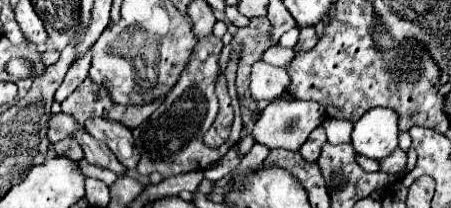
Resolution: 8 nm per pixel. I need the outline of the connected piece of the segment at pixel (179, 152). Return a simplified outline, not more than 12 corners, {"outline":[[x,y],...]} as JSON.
{"outline":[[203,37],[183,77],[133,131],[137,171],[205,171],[219,103],[221,39]]}

